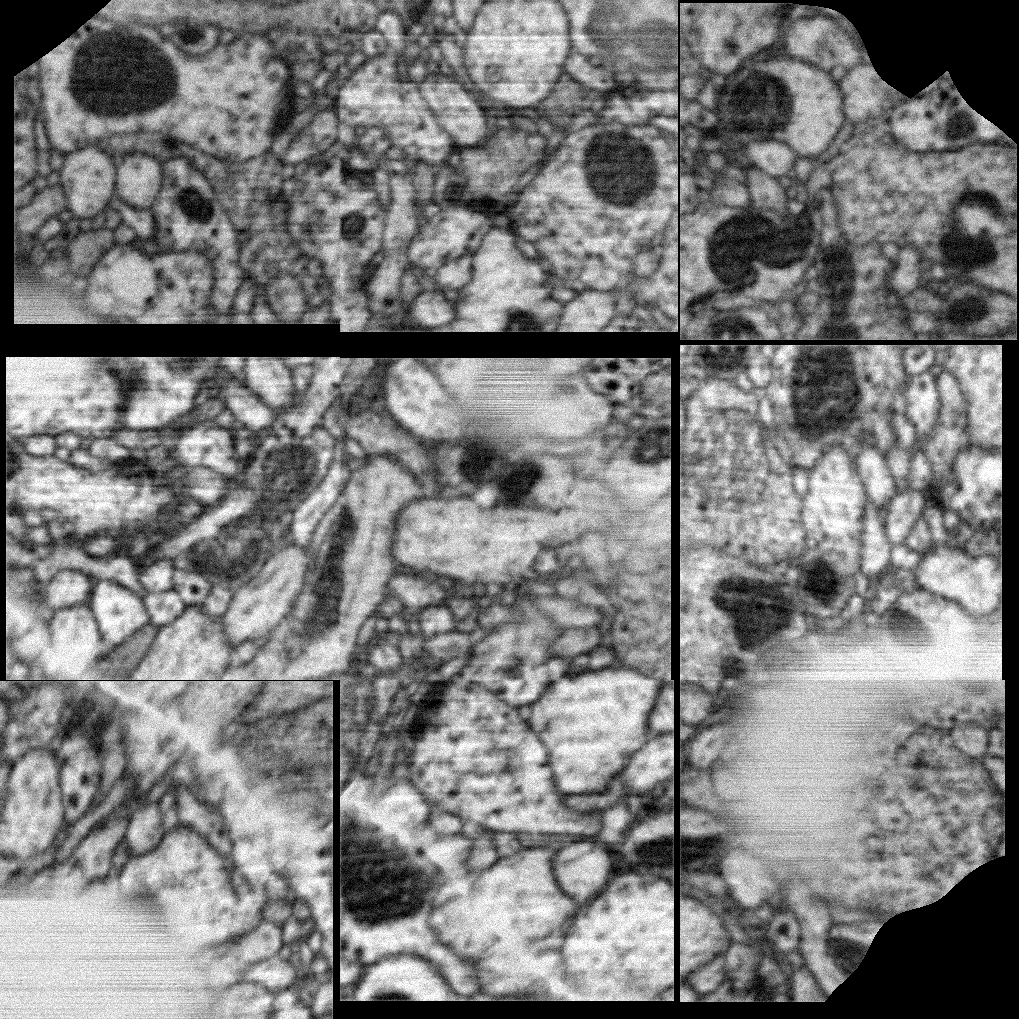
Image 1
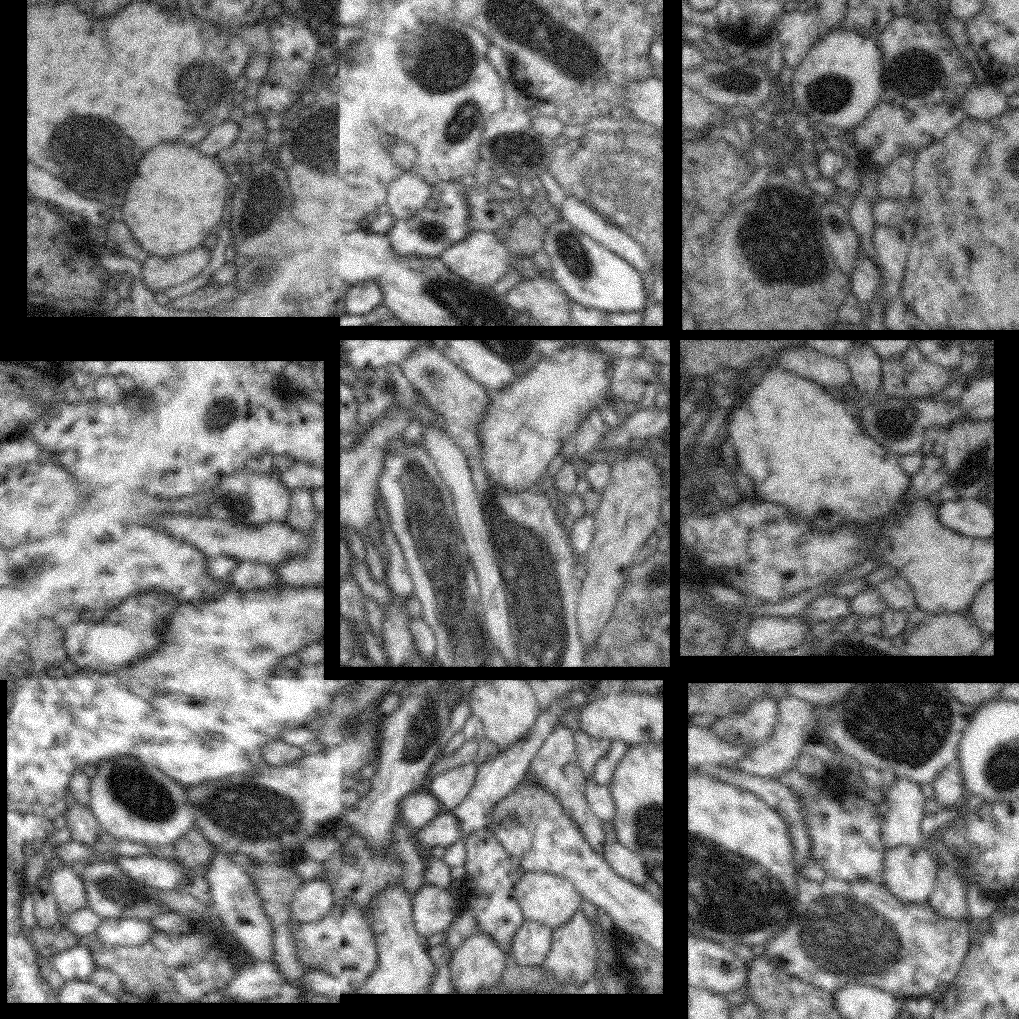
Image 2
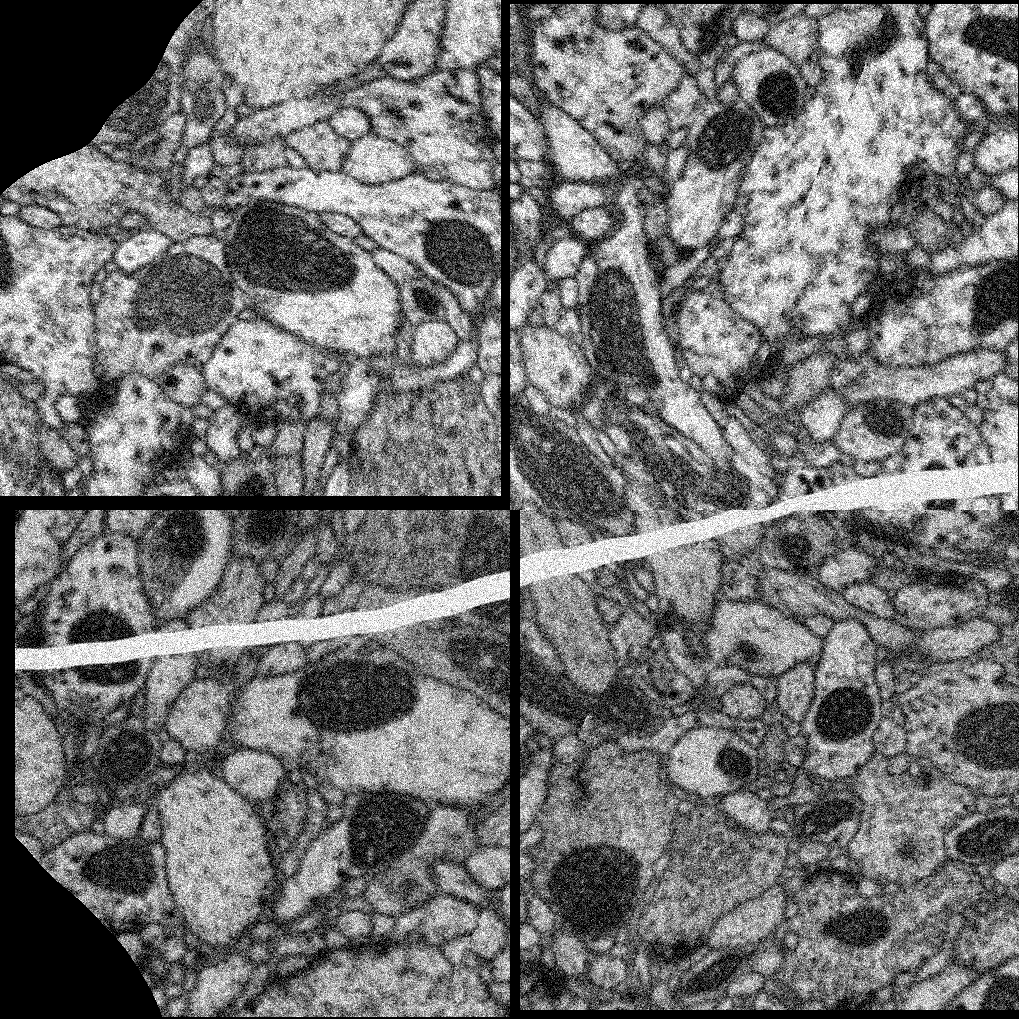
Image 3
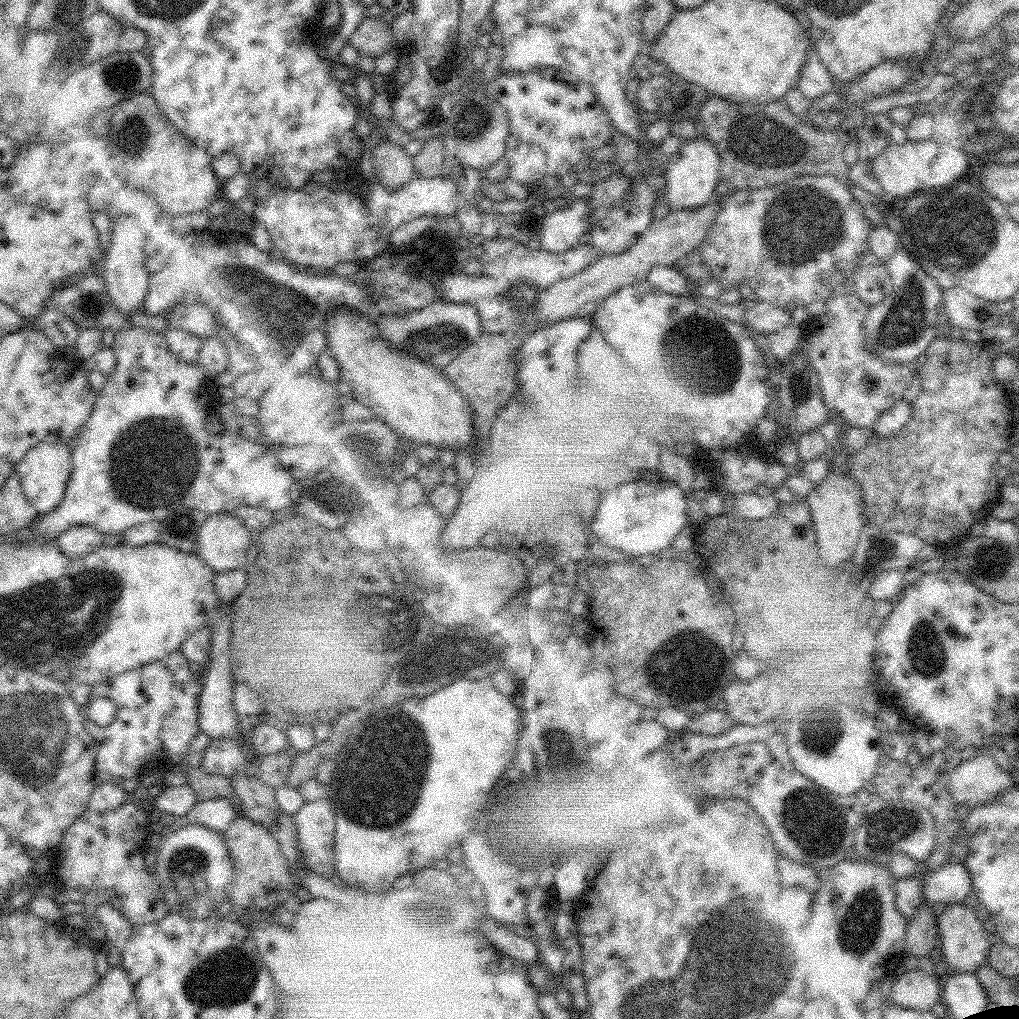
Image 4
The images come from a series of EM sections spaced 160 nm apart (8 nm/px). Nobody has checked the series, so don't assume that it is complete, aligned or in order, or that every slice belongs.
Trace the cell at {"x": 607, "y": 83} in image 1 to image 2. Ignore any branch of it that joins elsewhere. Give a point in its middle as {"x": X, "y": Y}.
{"x": 222, "y": 136}

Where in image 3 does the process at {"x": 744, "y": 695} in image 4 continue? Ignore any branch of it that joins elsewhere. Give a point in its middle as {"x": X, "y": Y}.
{"x": 606, "y": 973}

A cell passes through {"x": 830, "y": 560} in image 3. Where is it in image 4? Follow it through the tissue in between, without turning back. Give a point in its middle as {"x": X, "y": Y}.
{"x": 560, "y": 231}

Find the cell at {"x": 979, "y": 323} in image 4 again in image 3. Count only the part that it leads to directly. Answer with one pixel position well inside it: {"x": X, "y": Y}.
{"x": 1007, "y": 872}

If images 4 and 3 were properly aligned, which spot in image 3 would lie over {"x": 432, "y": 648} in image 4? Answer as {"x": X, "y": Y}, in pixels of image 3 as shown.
{"x": 501, "y": 658}

